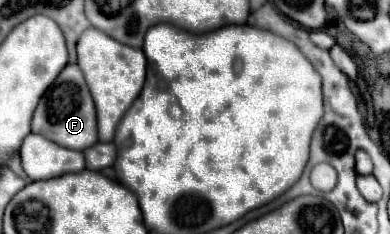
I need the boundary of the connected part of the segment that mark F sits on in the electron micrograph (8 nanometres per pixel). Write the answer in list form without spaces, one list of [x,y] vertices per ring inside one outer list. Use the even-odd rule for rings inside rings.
[[[66,65],[56,81],[48,87],[48,91],[42,95],[34,117],[32,117],[32,133],[38,133],[66,149],[84,151],[86,147],[92,147],[98,141],[96,131],[96,111],[90,97],[90,91],[86,87],[84,75],[78,69],[78,65]]]

